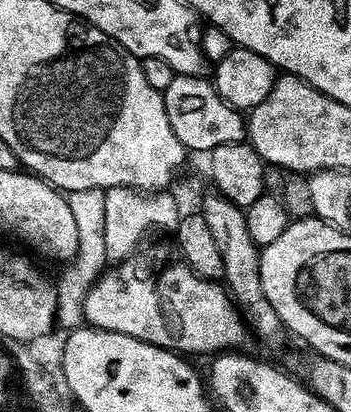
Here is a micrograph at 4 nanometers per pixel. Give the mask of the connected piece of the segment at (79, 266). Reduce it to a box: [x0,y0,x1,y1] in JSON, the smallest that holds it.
[57,189,108,329]

